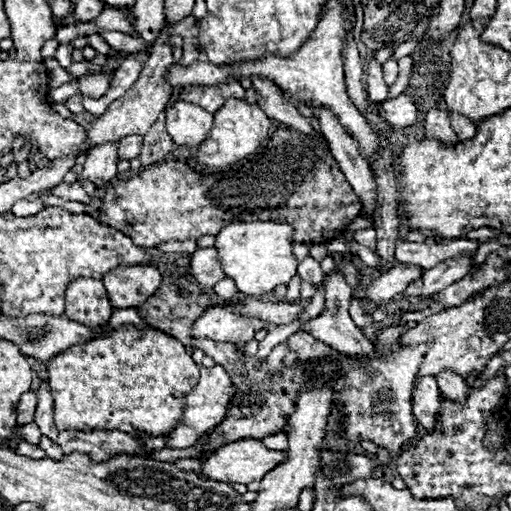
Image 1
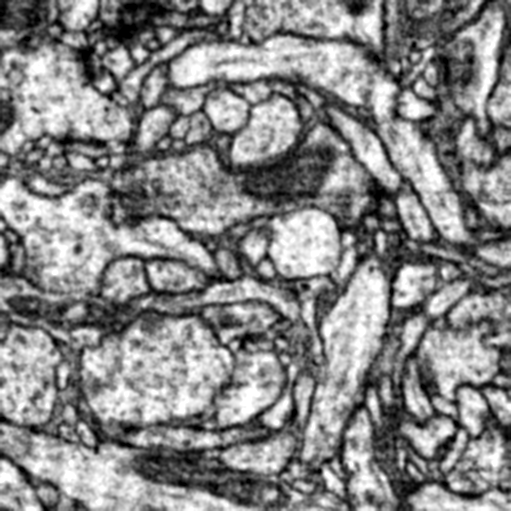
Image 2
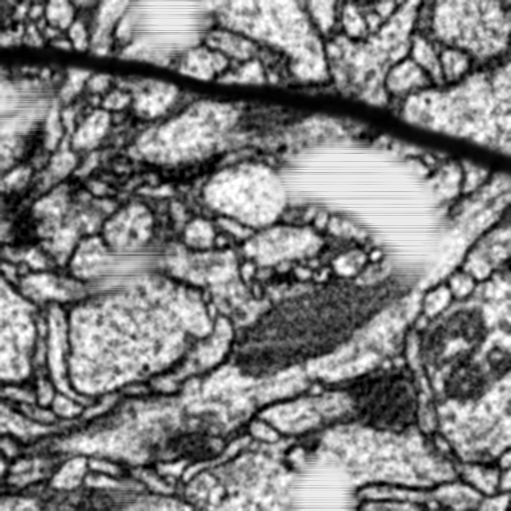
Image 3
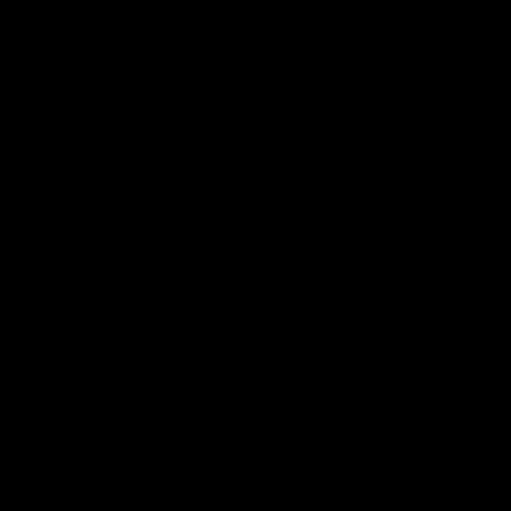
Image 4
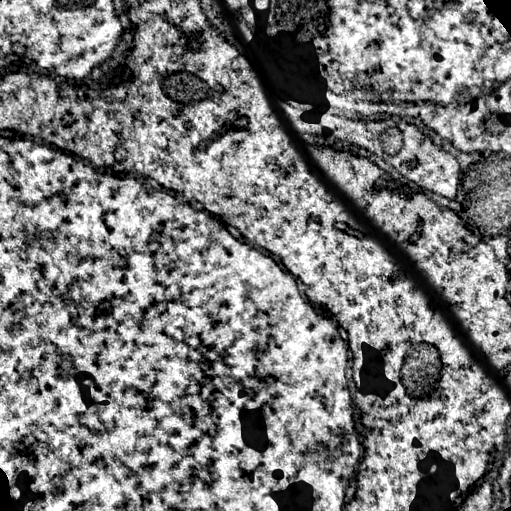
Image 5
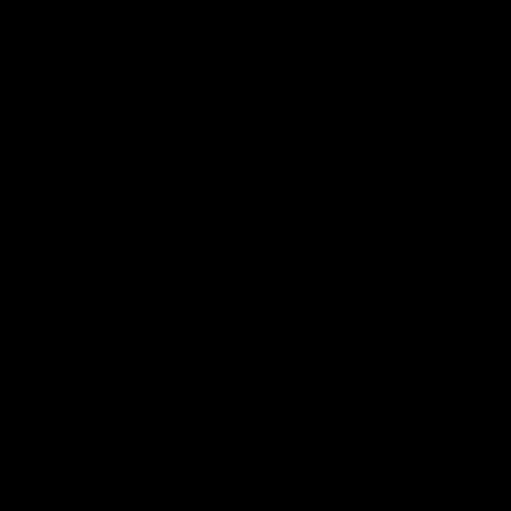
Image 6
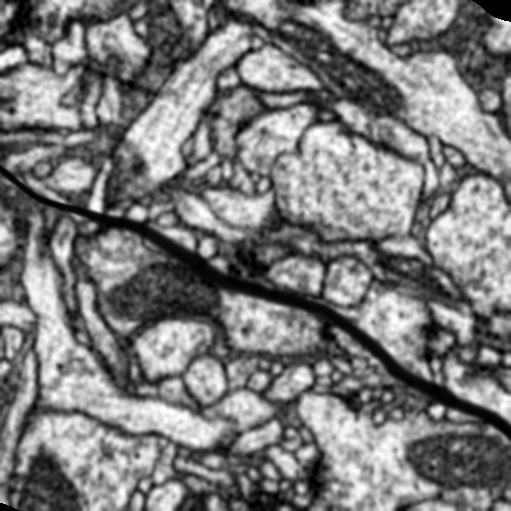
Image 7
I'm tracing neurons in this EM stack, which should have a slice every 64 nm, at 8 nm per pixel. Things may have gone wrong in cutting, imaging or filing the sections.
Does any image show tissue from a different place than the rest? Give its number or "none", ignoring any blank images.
5

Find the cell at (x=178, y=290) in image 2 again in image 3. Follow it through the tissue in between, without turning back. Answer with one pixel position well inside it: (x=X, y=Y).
(x=130, y=230)

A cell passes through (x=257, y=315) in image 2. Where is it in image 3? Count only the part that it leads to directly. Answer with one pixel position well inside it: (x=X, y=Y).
(x=283, y=242)

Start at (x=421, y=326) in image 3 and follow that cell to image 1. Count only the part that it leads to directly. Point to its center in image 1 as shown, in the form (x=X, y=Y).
(x=426, y=399)

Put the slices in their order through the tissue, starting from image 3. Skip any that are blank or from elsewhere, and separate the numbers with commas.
3, 1, 7, 2

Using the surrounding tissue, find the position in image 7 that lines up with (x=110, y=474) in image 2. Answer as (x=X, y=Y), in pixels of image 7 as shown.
(x=426, y=101)

